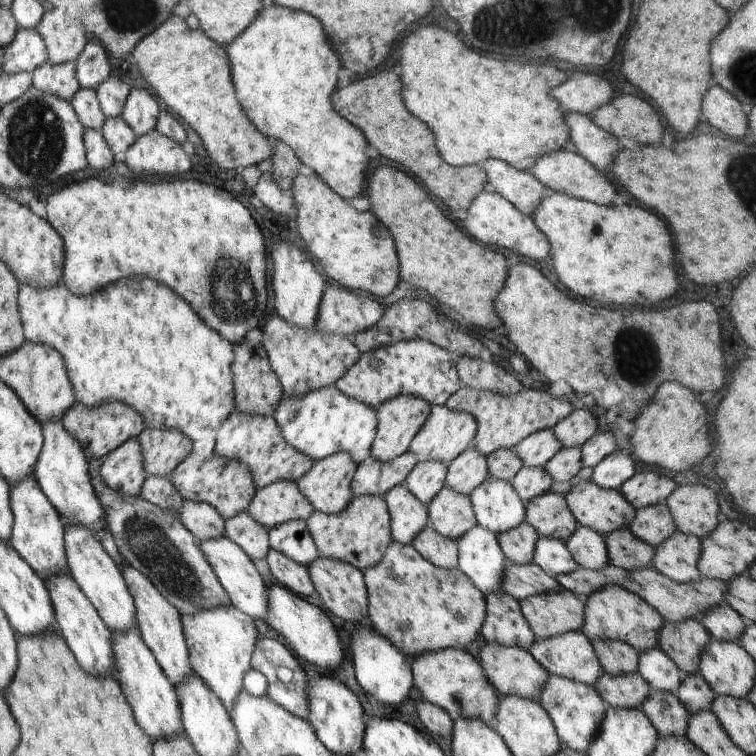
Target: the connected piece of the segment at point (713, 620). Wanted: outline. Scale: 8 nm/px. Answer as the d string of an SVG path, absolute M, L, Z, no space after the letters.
M722 602L705 612L702 624L712 638L728 643L738 642L748 622L727 602Z

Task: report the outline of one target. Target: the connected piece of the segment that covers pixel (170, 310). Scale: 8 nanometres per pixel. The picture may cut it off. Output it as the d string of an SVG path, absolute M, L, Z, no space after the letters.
M144 276L144 278L126 278L112 282L106 286L106 290L98 290L96 294L90 296L74 296L68 292L64 286L65 282L60 280L56 285L46 287L34 287L28 283L22 285L22 322L26 322L26 341L33 343L44 343L54 347L56 350L62 350L66 354L65 366L70 366L69 378L74 378L74 386L78 386L78 403L87 407L95 407L108 401L120 401L132 406L137 413L142 414L145 422L145 428L158 427L161 429L176 429L183 432L193 444L192 452L204 462L215 457L215 444L218 429L226 422L230 413L235 409L235 392L232 382L231 366L234 360L232 342L226 340L217 330L210 330L198 314L188 306L186 300L182 300L174 290L168 286Z

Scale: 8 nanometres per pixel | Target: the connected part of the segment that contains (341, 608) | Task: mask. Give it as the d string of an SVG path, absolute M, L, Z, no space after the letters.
M319 556L307 566L307 569L316 592L320 594L324 606L332 614L348 620L352 624L358 624L368 614L366 583L362 571L358 567L338 559Z

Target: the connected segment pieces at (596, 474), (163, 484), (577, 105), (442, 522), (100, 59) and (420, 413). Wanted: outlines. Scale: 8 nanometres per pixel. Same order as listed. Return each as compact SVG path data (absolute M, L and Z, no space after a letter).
M615 450L601 460L591 474L591 481L605 489L619 488L636 474L636 459L630 450Z
M148 475L143 482L141 495L148 502L177 513L180 512L184 501L183 496L174 488L170 476Z
M572 76L562 86L557 86L551 95L566 112L594 116L595 112L612 102L616 96L612 84L602 76Z
M444 487L427 504L430 525L442 536L458 540L477 525L473 504L461 492Z
M92 39L85 52L76 60L77 78L81 88L96 90L97 86L110 77L108 52L98 40Z
M398 395L385 400L377 408L377 429L370 456L380 462L390 462L408 451L410 442L428 418L431 407L423 398L415 396Z

